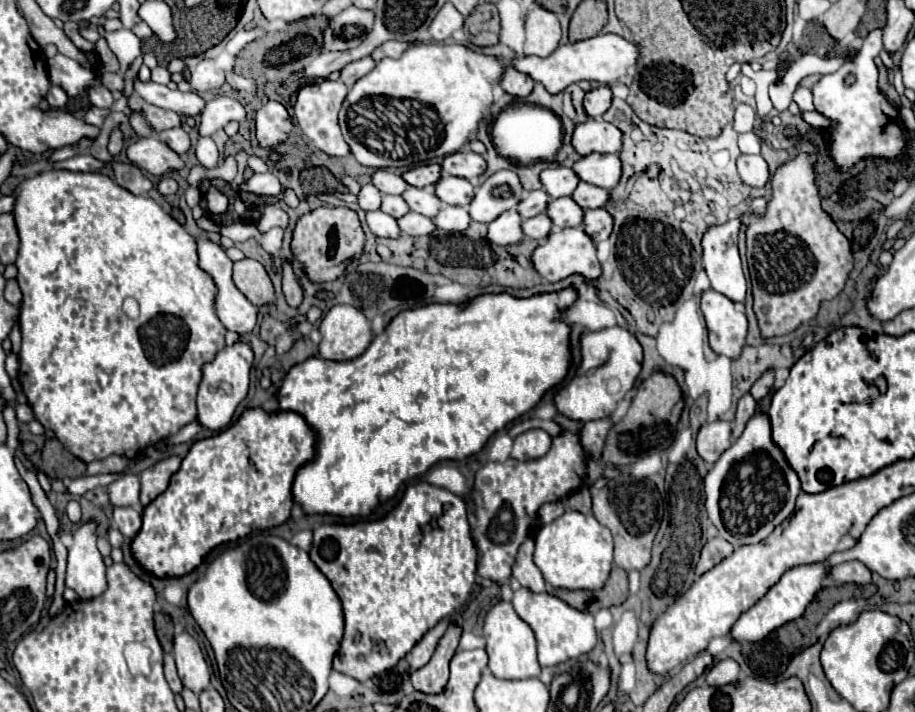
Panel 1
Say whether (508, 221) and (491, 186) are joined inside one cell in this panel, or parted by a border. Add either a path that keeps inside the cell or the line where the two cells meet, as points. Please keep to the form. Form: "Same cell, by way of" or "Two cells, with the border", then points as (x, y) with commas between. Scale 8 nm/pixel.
Two cells, with the border (487, 225), (489, 222), (495, 220), (497, 216), (500, 216), (500, 213), (506, 212), (508, 209), (511, 208), (516, 209)

